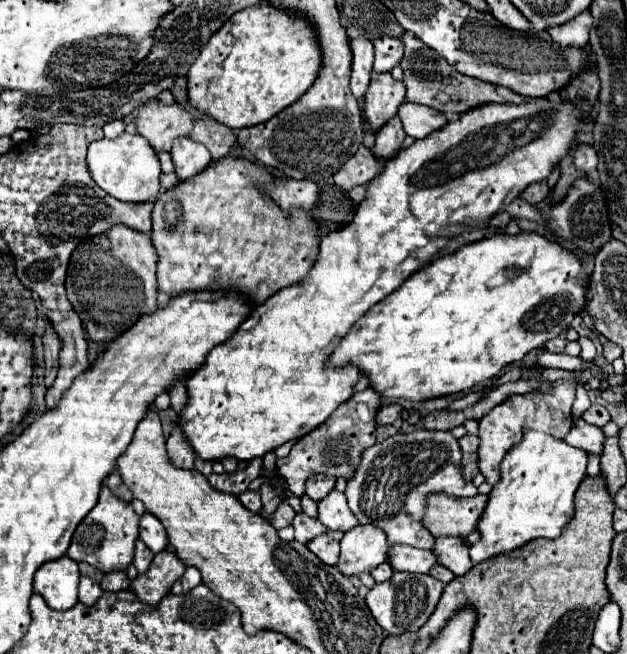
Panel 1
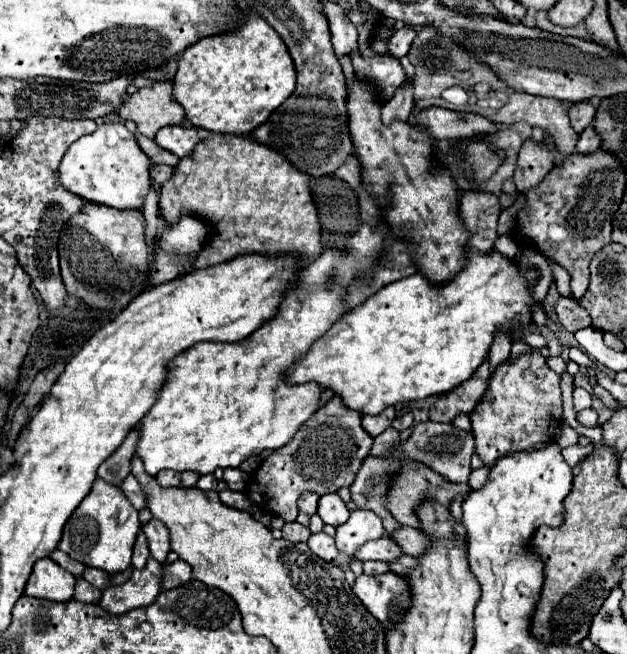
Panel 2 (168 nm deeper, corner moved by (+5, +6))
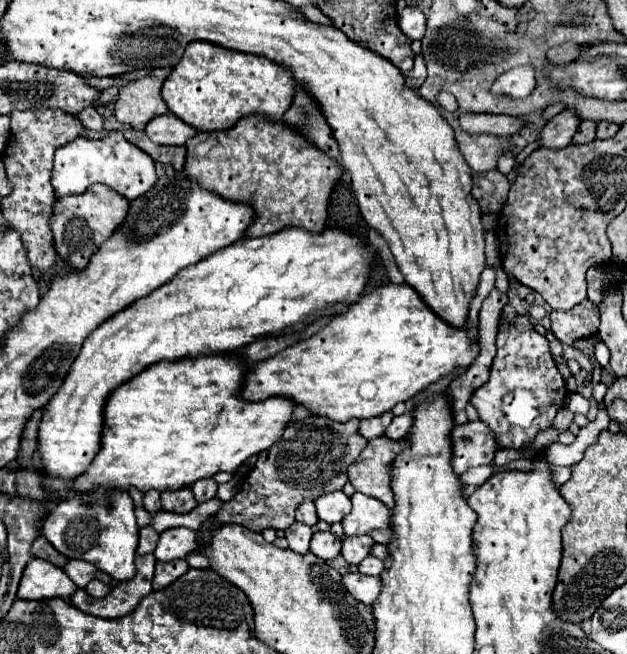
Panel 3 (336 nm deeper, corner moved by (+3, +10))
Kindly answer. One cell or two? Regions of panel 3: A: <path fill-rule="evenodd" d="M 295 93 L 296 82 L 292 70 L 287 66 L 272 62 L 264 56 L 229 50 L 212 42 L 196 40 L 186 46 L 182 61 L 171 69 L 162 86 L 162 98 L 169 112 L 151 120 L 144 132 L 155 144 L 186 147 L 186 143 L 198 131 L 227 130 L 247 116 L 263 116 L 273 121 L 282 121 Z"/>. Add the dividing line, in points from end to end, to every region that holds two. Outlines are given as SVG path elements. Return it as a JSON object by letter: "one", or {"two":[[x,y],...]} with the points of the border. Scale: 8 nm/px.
{"A":{"two":[[169,111],[194,127],[197,131]]}}

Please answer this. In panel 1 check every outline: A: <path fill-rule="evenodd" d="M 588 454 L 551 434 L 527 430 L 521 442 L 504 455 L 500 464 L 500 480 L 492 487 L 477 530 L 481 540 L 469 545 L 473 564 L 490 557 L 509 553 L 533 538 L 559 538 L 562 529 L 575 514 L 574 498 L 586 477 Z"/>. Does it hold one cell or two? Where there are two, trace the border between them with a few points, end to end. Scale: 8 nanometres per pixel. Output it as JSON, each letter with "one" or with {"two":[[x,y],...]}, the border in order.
{"A":"one"}

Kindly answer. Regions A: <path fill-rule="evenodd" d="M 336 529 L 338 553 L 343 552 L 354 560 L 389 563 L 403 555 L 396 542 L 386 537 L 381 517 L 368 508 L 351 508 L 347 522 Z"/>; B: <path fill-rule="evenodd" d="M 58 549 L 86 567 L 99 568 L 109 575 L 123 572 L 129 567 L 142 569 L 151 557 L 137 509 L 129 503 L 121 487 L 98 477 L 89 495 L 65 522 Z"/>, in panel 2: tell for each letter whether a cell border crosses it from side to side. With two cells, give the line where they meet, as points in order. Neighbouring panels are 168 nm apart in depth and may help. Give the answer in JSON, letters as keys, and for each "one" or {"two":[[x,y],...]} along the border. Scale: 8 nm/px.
{"A":{"two":[[385,535],[376,539],[369,539],[352,557]]},"B":{"two":[[141,531],[136,534],[134,539],[131,551],[132,566]]}}

